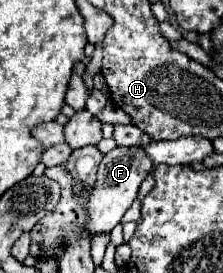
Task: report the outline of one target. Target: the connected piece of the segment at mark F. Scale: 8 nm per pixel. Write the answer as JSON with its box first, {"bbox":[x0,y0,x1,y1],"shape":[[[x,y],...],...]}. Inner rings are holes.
{"bbox":[86,148,152,236],"shape":[[[114,148],[112,152],[108,152],[100,166],[98,166],[98,174],[96,174],[96,184],[90,192],[90,198],[86,202],[86,232],[90,236],[94,234],[110,234],[112,228],[122,220],[122,216],[126,214],[126,210],[130,208],[130,204],[136,200],[138,196],[138,188],[142,184],[142,180],[150,174],[152,170],[152,160],[142,152],[142,148]]]}

